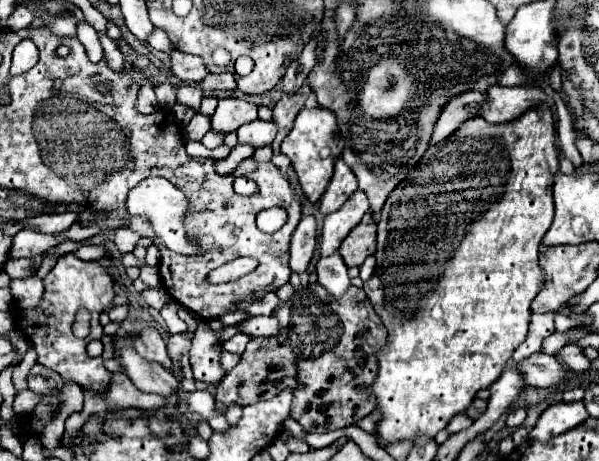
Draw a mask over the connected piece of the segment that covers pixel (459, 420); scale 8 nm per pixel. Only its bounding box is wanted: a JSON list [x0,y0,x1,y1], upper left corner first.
[446,414,472,434]

